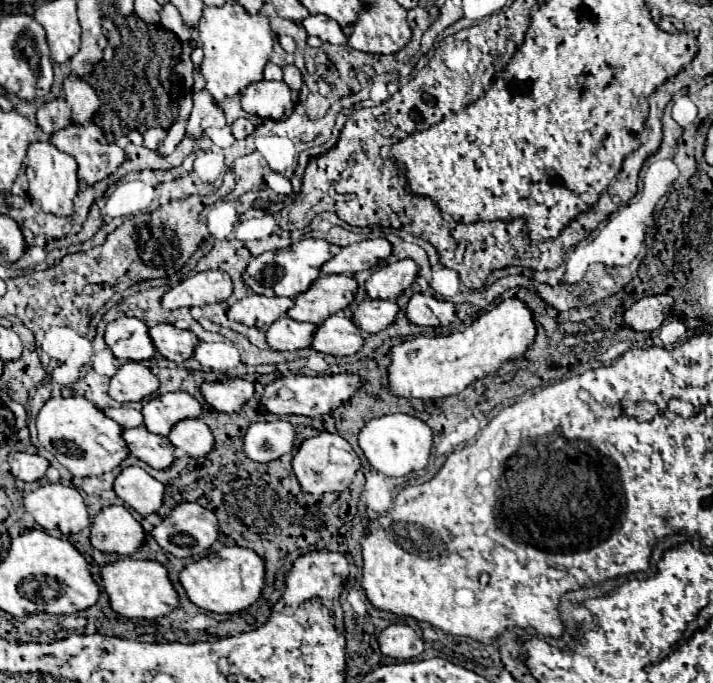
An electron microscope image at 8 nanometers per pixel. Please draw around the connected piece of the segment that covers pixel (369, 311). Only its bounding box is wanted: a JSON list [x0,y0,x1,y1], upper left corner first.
[353,298,399,334]

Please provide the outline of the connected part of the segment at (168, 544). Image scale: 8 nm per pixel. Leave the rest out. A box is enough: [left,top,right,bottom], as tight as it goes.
[149,502,217,558]

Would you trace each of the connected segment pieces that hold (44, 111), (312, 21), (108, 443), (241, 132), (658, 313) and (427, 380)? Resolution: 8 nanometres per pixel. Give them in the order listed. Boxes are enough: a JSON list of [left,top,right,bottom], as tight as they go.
[[37,98,71,134],[299,14,347,44],[37,396,129,478],[231,118,255,140],[625,294,673,332],[385,300,535,400]]

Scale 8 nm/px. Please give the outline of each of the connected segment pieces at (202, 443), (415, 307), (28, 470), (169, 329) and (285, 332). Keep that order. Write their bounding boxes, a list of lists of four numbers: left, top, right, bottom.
[[169,418,213,458],[405,294,455,326],[7,452,49,482],[149,324,199,364],[265,316,315,350]]

